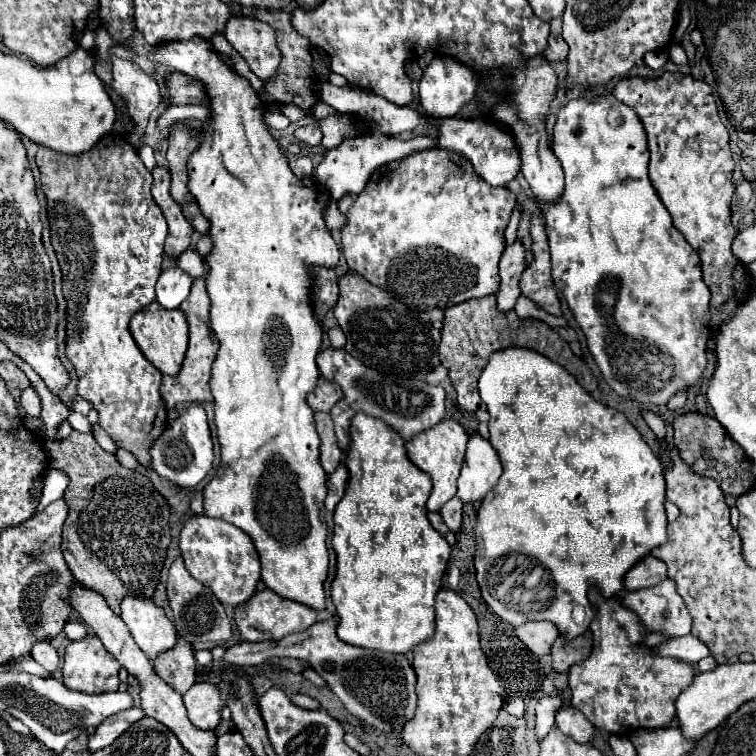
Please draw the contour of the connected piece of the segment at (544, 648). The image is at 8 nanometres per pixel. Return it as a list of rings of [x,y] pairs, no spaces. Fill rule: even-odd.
[[[529,621],[515,629],[515,637],[519,641],[523,641],[525,647],[533,655],[543,657],[543,655],[549,655],[549,649],[551,649],[553,641],[559,637],[559,633],[557,633],[555,625],[551,625],[549,621]]]

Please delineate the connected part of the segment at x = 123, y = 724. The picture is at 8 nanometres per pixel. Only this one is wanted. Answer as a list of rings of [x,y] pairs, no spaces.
[[[125,709],[123,713],[115,713],[115,717],[107,717],[93,735],[87,737],[87,751],[95,753],[107,745],[111,745],[129,725],[139,721],[139,717],[145,717],[141,709]]]

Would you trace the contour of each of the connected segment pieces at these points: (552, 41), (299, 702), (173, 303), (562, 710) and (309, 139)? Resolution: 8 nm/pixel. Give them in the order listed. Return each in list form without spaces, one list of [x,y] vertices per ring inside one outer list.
[[[553,19],[551,21],[549,43],[547,43],[547,49],[543,51],[543,55],[549,61],[563,61],[563,59],[567,59],[567,51],[569,51],[569,45],[561,37],[561,19]]]
[[[291,695],[289,699],[291,699],[291,703],[295,703],[301,709],[319,709],[319,703],[307,695]]]
[[[169,267],[161,271],[157,279],[157,287],[155,287],[157,301],[165,309],[177,309],[189,297],[191,285],[193,285],[193,277],[189,277],[179,267]]]
[[[563,705],[557,709],[555,713],[555,723],[563,733],[569,733],[569,737],[573,737],[579,743],[593,743],[593,725],[585,719],[585,715],[571,707],[571,705]]]
[[[305,125],[305,127],[297,127],[293,133],[299,141],[307,143],[307,145],[319,145],[321,143],[321,129],[317,125]]]

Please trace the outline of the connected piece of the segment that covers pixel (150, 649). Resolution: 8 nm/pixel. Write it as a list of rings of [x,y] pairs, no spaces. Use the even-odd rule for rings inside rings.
[[[127,597],[121,601],[121,619],[129,627],[131,637],[139,649],[153,661],[159,653],[173,649],[177,633],[165,611],[155,601]]]

